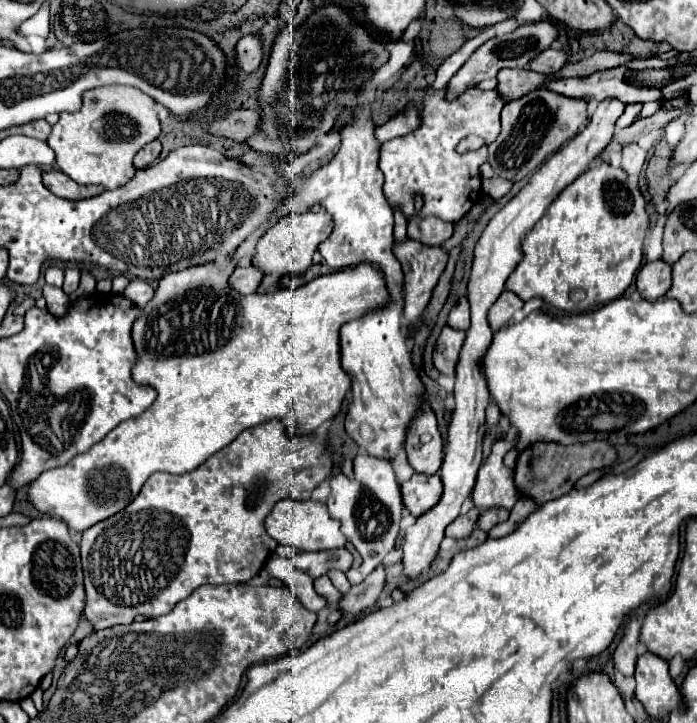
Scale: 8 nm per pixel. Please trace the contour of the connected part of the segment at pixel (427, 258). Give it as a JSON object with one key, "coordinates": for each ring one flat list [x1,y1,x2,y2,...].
{"coordinates":[[406,239,406,241,394,241,394,257,400,261,402,265,402,273,404,273,404,287,406,287,406,303,404,303,404,313,408,317,410,323,414,323,420,313,424,311,424,307,428,305,432,291,448,263,448,251,444,247,428,247,420,241,414,239]]}

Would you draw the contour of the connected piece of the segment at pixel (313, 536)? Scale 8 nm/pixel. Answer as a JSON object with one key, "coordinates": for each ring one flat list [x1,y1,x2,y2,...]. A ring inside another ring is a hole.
{"coordinates":[[312,499,278,501,278,505,274,505,270,515,266,517,266,531,278,543,292,545,296,551,322,551,322,549,334,549,334,547,346,545,346,537,340,531,340,523,328,515,328,509,324,503,312,501]]}

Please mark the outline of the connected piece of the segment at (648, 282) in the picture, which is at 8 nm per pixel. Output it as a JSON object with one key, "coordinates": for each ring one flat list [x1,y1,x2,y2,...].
{"coordinates":[[662,259,644,263,636,275,638,293,646,301,656,301,664,297,666,291,670,289,670,283,672,283,672,267]]}

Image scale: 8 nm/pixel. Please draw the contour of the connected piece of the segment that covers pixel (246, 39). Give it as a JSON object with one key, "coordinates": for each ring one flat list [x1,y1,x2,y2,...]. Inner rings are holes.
{"coordinates":[[256,33,244,35,236,45,236,53,238,53,236,61,240,71,252,73,262,63,262,37]]}

